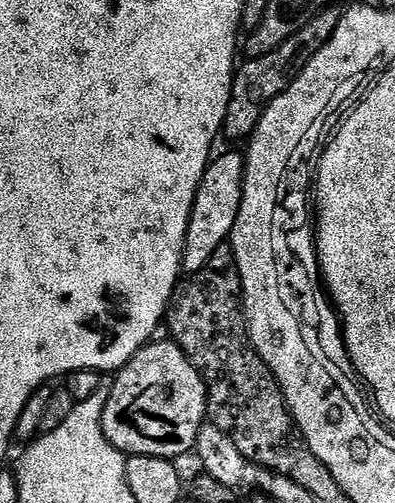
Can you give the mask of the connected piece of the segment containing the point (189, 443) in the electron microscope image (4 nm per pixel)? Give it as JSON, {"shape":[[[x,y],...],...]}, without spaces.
{"shape":[[[149,342],[147,347],[135,355],[127,365],[115,372],[113,383],[110,383],[106,409],[102,417],[102,429],[110,441],[125,456],[145,455],[158,459],[179,460],[179,455],[184,455],[193,450],[200,428],[206,422],[208,414],[208,387],[204,378],[194,369],[194,365],[176,343]]]}

